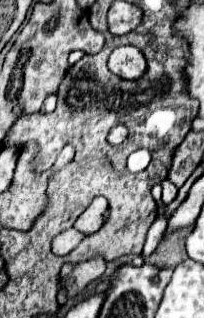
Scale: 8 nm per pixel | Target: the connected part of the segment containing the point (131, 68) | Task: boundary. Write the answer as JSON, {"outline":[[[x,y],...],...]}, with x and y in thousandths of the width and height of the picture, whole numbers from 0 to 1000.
{"outline":[[[574,148],[534,179],[544,230],[603,248],[681,248],[711,230],[711,179],[672,148]]]}

